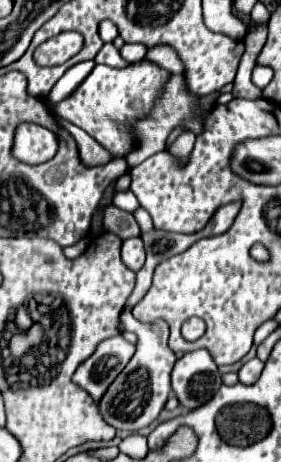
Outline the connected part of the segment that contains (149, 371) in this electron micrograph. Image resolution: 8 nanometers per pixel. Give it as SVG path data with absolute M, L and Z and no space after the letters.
M123 311L121 323L125 325L127 331L133 331L137 335L137 353L119 373L113 385L107 389L105 399L101 399L99 403L99 411L101 415L105 415L105 421L115 429L135 433L153 423L157 415L163 411L167 397L171 393L171 371L175 365L175 353L167 345L169 327L165 325L165 321L141 323L131 315L131 311Z

